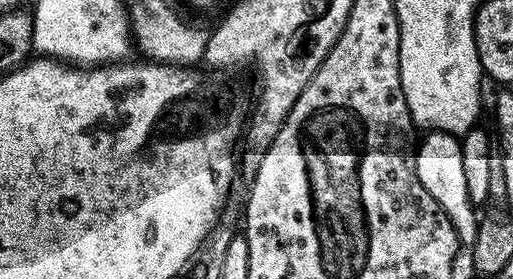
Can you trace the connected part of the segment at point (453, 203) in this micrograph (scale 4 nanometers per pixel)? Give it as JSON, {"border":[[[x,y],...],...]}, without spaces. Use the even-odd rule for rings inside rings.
{"border":[[[430,131],[425,141],[418,143],[415,148],[417,161],[417,177],[419,182],[439,202],[439,206],[447,214],[451,226],[455,226],[458,241],[462,245],[471,246],[475,242],[475,234],[479,223],[479,212],[467,194],[467,181],[463,171],[463,154],[458,137],[446,132]]]}

